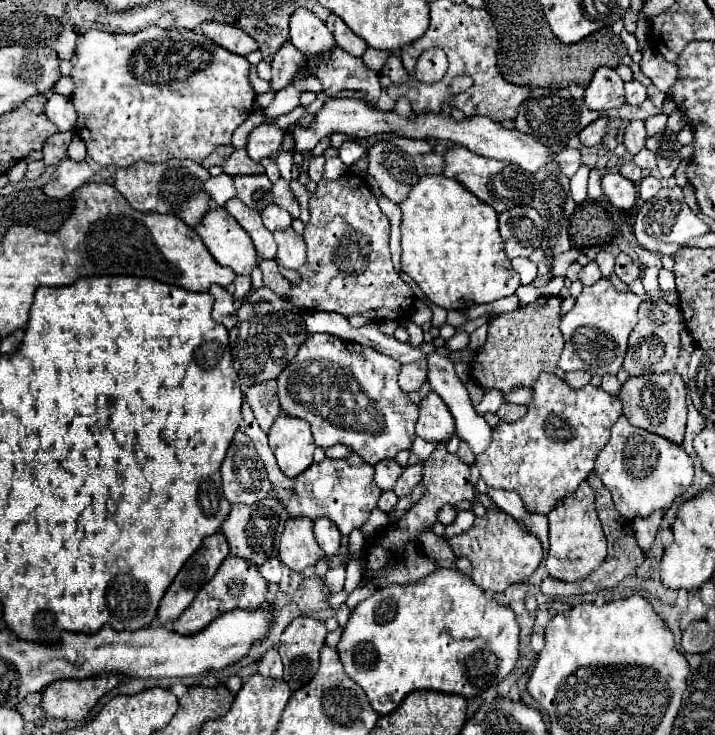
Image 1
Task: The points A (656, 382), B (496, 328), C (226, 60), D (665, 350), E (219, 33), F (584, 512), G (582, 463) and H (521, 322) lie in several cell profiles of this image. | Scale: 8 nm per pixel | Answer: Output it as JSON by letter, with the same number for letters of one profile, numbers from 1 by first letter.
{"A":1,"B":2,"C":3,"D":4,"E":5,"F":6,"G":7,"H":2}

